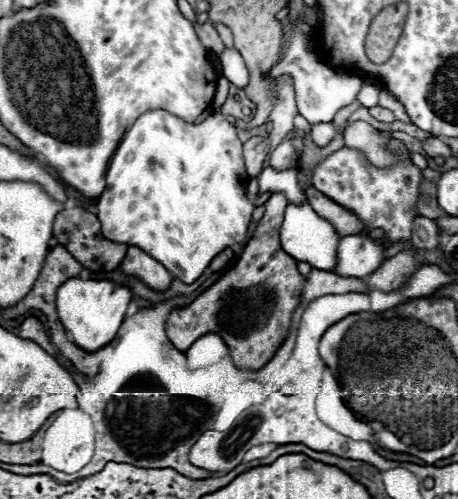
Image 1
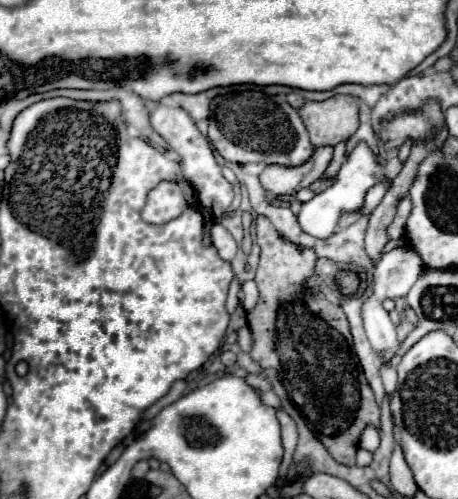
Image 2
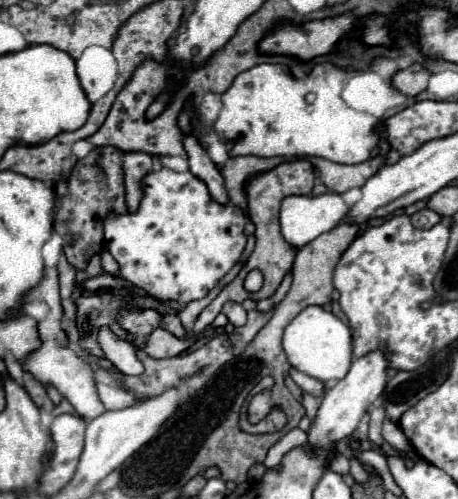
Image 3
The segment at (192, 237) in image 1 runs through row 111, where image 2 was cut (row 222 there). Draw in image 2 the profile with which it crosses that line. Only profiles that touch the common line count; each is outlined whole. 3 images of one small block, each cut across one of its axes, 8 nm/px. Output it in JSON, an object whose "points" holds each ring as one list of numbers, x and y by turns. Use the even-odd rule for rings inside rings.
{"points":[[160,182,150,194,142,210,142,218,150,224,164,224,182,214,186,202,182,198,180,186,172,182]]}

